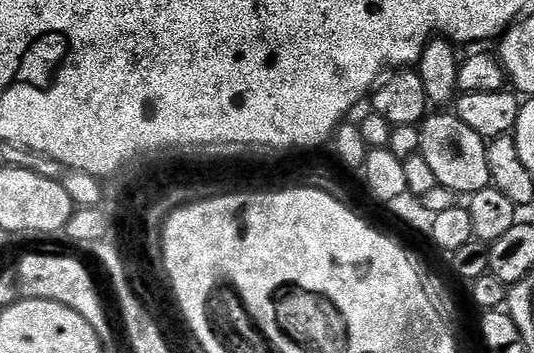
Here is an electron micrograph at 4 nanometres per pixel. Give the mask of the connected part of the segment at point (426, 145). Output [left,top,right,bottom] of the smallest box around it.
[419,113,491,196]

